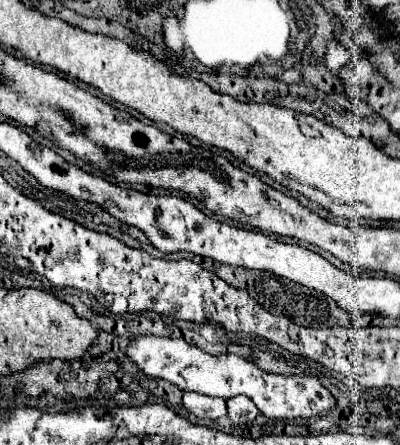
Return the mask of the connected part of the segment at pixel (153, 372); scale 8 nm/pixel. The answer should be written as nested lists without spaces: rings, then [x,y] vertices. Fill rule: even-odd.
[[[142,336],[128,344],[126,354],[144,374],[164,378],[184,390],[184,372],[190,372],[190,344],[182,338]]]

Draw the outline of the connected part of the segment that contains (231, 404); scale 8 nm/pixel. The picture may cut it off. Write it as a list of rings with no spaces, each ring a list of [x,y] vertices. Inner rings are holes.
[[[248,396],[230,398],[230,400],[226,400],[226,406],[228,406],[228,418],[236,426],[238,424],[250,424],[260,414],[256,404]]]

